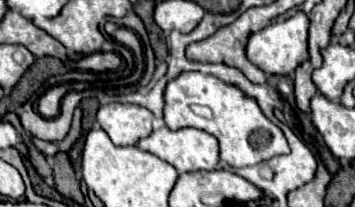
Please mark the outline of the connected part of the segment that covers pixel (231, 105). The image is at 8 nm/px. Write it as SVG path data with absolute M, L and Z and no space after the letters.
M181 72L177 78L167 82L163 120L171 130L193 126L213 134L219 140L221 162L229 164L231 168L253 166L277 154L289 154L281 128L261 112L257 100L211 74Z

